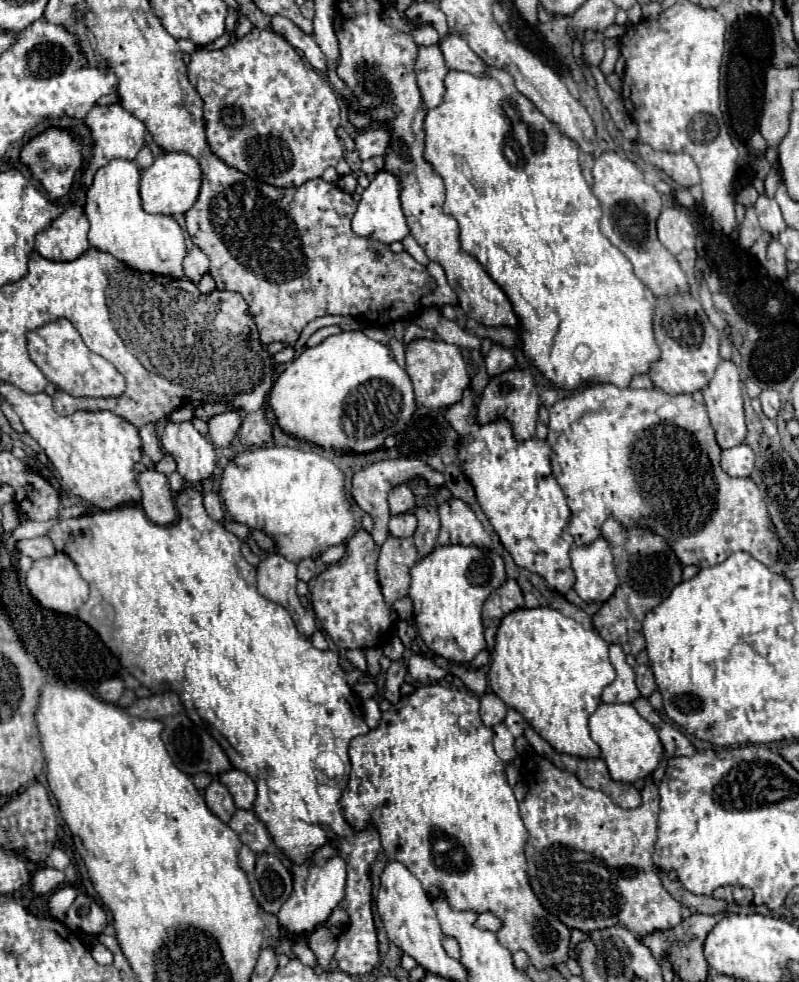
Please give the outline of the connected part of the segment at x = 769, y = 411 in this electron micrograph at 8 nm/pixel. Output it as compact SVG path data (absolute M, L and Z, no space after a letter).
M762 391L760 393L760 403L762 403L762 411L766 417L776 419L778 411L780 411L780 395L776 391Z

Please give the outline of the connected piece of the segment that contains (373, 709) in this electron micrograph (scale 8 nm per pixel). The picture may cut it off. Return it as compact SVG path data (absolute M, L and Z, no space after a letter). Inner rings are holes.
M368 699L364 701L364 717L366 717L366 723L370 729L376 729L378 727L378 721L380 721L380 709L378 709L378 703L374 699Z

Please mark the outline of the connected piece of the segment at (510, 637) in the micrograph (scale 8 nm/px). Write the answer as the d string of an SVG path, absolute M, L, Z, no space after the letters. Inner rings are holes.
M516 609L498 627L488 671L490 687L560 753L582 759L600 755L600 747L588 731L588 719L600 703L602 689L614 677L616 671L608 659L608 643L556 609Z

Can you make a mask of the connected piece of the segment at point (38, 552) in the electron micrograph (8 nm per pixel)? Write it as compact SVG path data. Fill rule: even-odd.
M34 537L34 539L24 539L16 543L16 551L22 555L28 555L32 559L42 559L48 555L54 555L56 549L52 547L52 541L46 537Z

